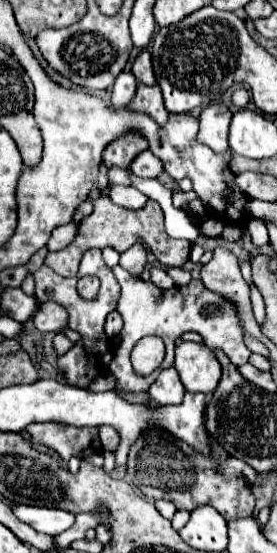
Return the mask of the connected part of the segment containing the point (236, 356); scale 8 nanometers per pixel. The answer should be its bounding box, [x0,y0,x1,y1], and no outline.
[102,265,252,393]

